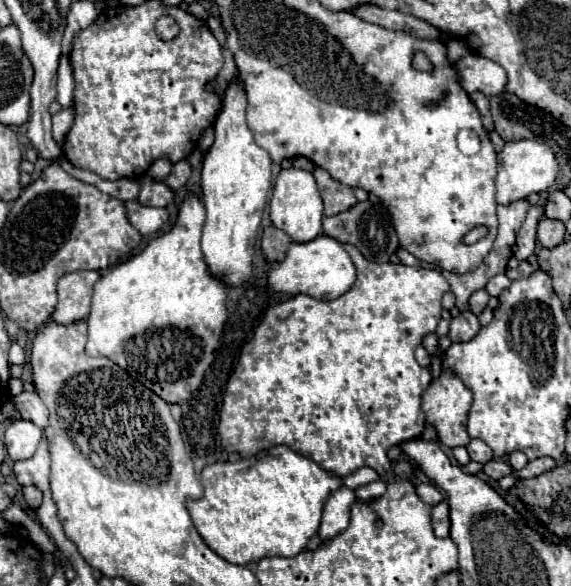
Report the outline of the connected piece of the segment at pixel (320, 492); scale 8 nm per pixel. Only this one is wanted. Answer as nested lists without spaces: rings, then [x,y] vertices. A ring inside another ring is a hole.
[[[274,445],[264,449],[248,459],[240,461],[216,461],[202,469],[200,483],[204,487],[204,495],[200,499],[188,499],[186,507],[192,517],[194,527],[198,529],[204,543],[218,553],[222,559],[234,565],[248,565],[266,555],[282,555],[294,557],[306,549],[308,539],[318,531],[322,507],[332,491],[342,485],[342,479],[328,473],[312,459],[294,453],[286,445]]]

